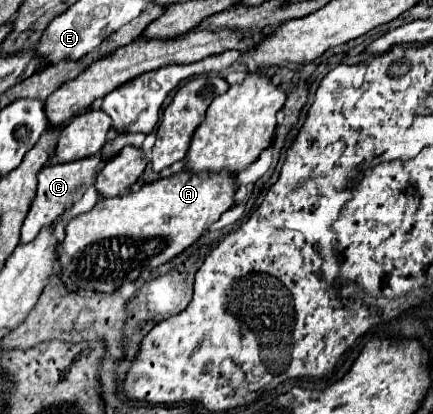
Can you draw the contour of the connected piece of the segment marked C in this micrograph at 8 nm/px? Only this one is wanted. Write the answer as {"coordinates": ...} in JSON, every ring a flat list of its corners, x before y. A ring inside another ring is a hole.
{"coordinates":[[93,155,93,157,71,161,71,163,47,165,47,167,43,167,39,171,39,175,37,175,37,193,35,193,35,197,31,201,29,213,27,213,27,217,23,221,23,227,21,227,21,243,33,241,43,227,51,225,61,213,65,213,75,201,81,199,85,189,95,183,99,163,101,163,101,157]]}

